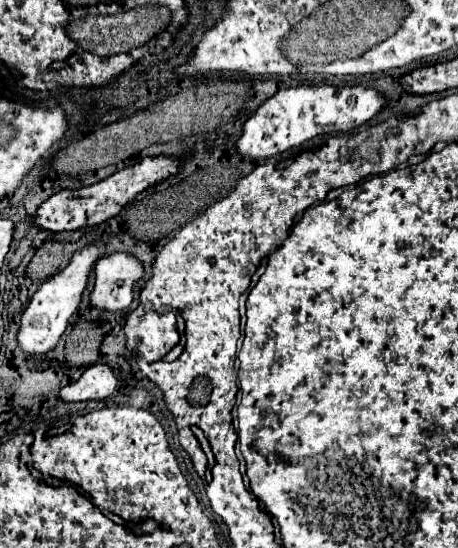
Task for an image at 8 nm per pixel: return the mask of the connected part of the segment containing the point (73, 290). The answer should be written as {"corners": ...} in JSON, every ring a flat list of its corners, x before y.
{"corners":[[91,244,87,248,81,248,73,254,69,266,65,270,61,270,59,274,51,276,47,282,41,284,41,288,33,294,31,302,27,304,27,308,21,314,21,326,17,332,17,342,21,346,21,350,25,354,31,356,41,356,47,354,51,350,55,350,55,346,59,344,61,334,65,332,71,314,77,310,79,302,81,302,81,294,85,290,87,284,87,276,95,264,95,260,105,252,103,244]]}

